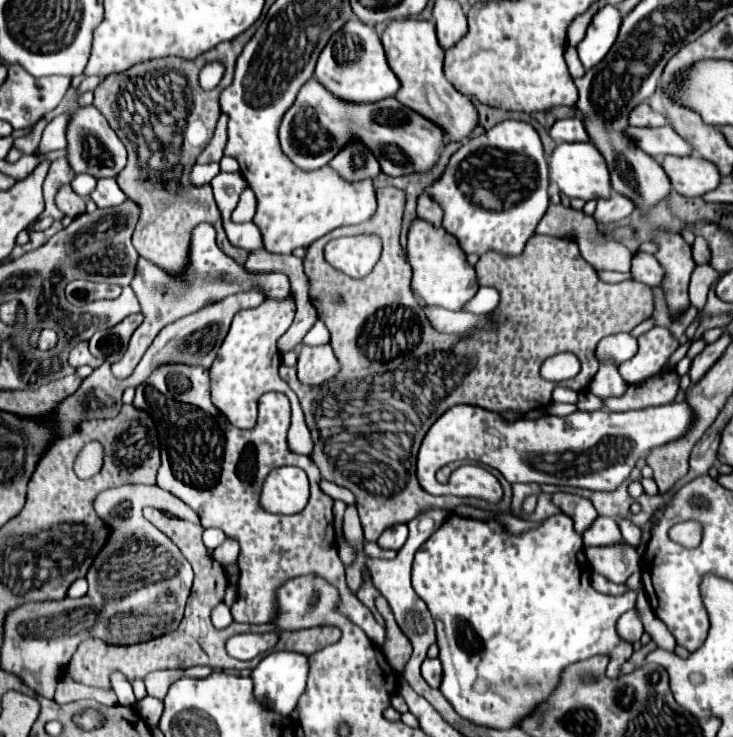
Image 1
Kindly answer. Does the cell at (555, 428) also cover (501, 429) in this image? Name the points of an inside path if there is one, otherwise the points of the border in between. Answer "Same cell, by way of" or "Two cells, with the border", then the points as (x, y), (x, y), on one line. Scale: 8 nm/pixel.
Same cell, by way of (541, 440), (531, 435)

